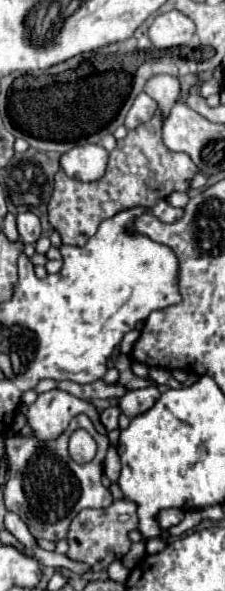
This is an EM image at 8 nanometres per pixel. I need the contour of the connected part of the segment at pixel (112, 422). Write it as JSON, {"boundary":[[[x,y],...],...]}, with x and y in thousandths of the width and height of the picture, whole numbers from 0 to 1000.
{"boundary":[[[493,685],[493,689],[476,689],[476,692],[449,699],[449,712],[458,712],[458,719],[476,723],[476,729],[502,729],[502,726],[520,723],[529,702],[538,702],[529,685]]]}

